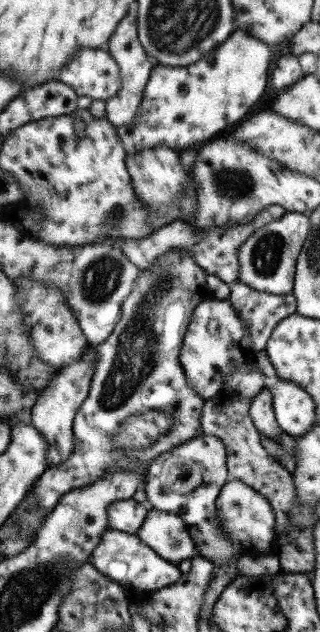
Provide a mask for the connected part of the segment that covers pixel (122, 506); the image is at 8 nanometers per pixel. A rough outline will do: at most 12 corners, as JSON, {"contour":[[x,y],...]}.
{"contour":[[132,498],[112,502],[108,528],[136,534],[149,510]]}

